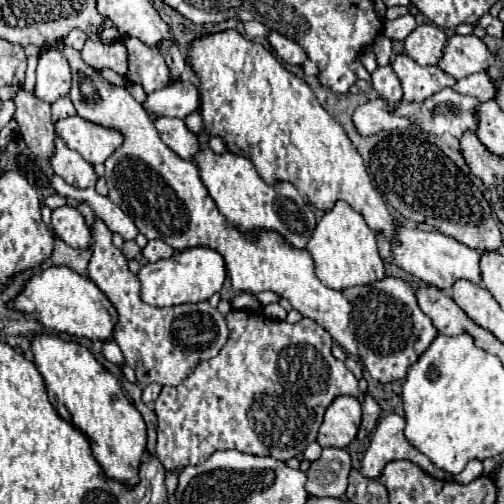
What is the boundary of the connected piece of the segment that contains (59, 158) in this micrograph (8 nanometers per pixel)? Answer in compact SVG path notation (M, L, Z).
M56 138L56 150L50 160L54 172L64 178L66 184L74 188L90 188L96 184L98 176L94 174L92 164L88 164L76 150L70 150L62 138Z

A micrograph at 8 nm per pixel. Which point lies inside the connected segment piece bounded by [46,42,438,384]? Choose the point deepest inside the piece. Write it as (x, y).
(381, 323)

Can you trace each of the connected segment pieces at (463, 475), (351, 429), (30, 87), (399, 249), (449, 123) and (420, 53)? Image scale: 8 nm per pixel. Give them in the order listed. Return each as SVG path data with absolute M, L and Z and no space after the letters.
M472 460L472 462L468 462L468 466L460 474L454 476L454 480L460 482L460 484L468 484L474 478L478 478L480 474L482 474L482 462L480 460Z
M340 396L328 406L318 432L318 444L346 448L358 432L362 420L362 404L352 396Z
M38 58L27 59L27 68L25 72L25 80L23 83L23 87L26 91L30 93L34 93L37 64L38 64Z
M398 226L392 244L392 262L408 274L420 278L424 284L438 286L442 290L448 290L460 278L466 278L474 284L480 282L480 254L436 230L424 232L414 226Z
M444 88L440 92L436 92L434 96L426 98L424 102L400 102L394 112L400 114L400 116L406 116L414 126L418 126L422 132L428 132L428 134L444 134L444 132L450 132L452 136L460 138L464 130L476 130L476 118L474 118L474 110L478 106L478 100L472 98L472 96L464 96L464 94L458 94L454 92L452 88Z
M418 24L404 40L406 54L418 64L438 64L444 46L446 46L446 32L434 24Z

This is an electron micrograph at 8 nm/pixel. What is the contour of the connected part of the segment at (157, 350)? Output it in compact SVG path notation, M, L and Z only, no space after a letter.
M96 218L96 222L94 222L92 240L94 240L94 244L92 244L92 258L88 262L88 278L108 296L108 300L112 302L112 306L118 312L118 322L114 326L112 338L120 346L120 350L124 354L124 362L136 372L136 380L140 386L146 386L152 382L162 384L162 386L178 386L184 378L188 378L192 374L192 370L198 362L210 360L220 352L220 348L228 340L228 328L226 328L224 316L216 308L212 308L208 302L180 304L180 306L170 306L170 308L154 308L154 306L142 302L138 276L128 270L122 250L118 250L112 244L112 232L100 218Z

